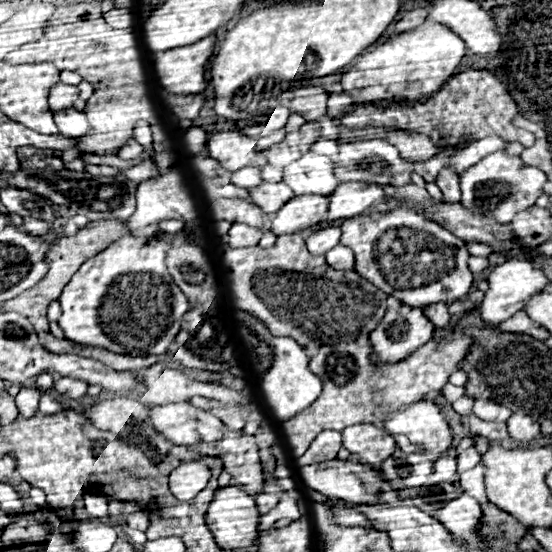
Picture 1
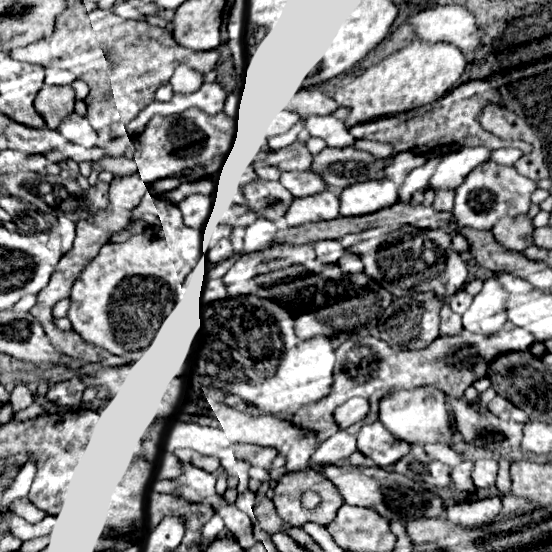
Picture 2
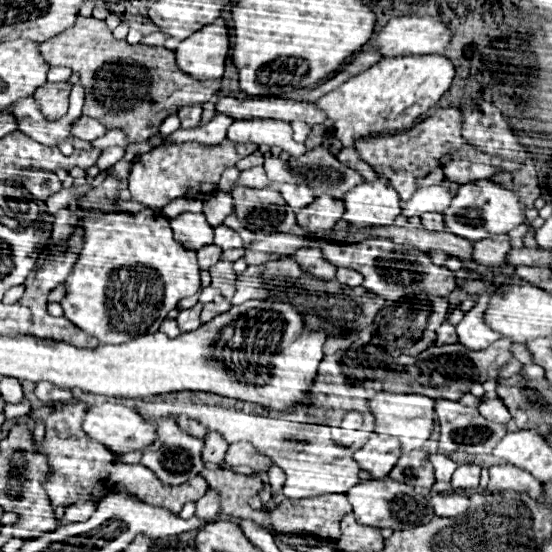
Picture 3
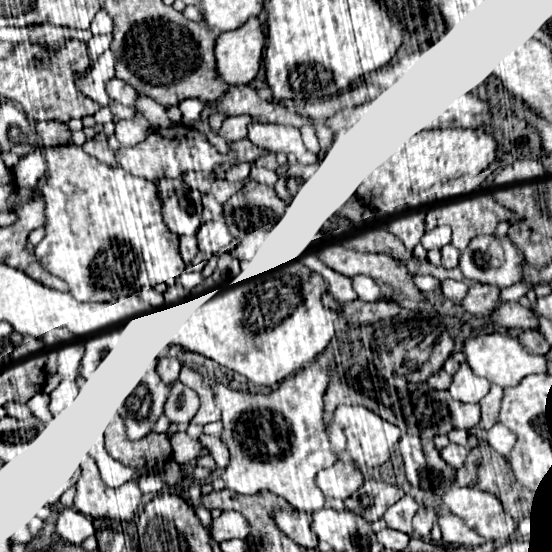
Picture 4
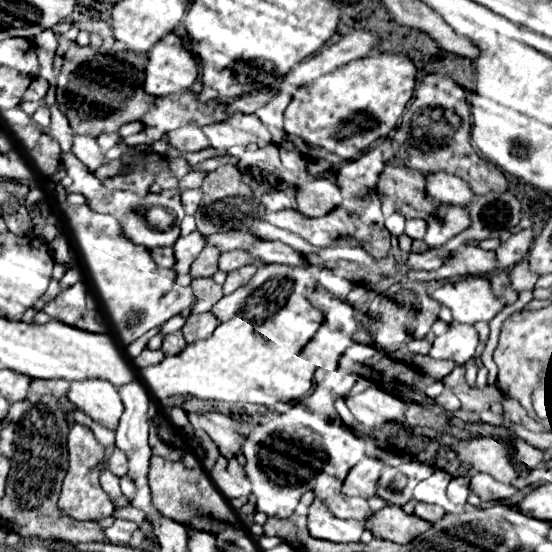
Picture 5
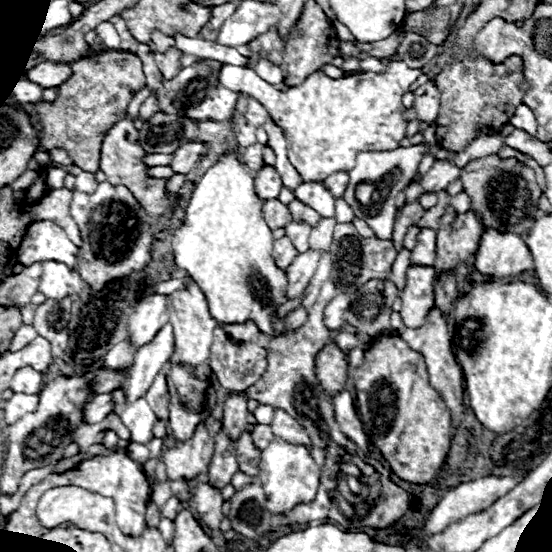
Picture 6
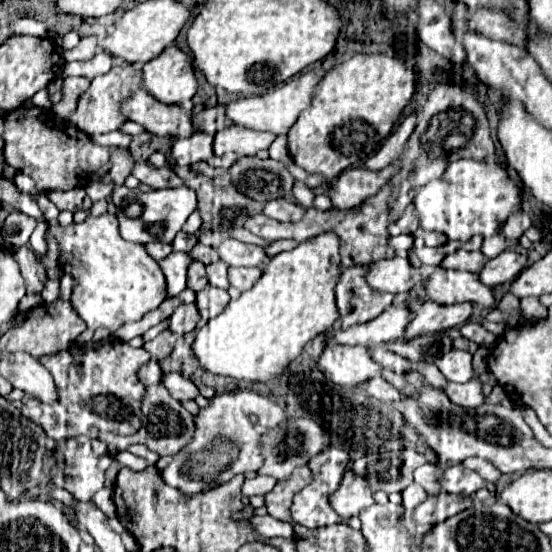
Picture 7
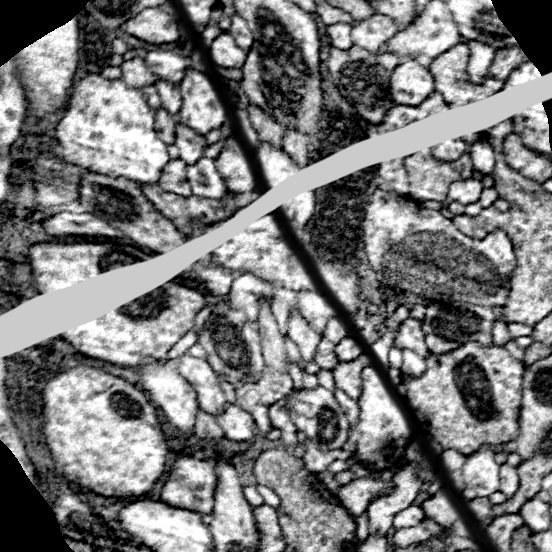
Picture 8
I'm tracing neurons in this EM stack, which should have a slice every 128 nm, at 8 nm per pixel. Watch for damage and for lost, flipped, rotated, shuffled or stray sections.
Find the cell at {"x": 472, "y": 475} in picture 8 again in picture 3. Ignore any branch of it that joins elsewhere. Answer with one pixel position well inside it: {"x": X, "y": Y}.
{"x": 119, "y": 428}

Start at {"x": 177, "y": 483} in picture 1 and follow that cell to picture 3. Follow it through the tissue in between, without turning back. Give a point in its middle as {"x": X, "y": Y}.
{"x": 116, "y": 524}

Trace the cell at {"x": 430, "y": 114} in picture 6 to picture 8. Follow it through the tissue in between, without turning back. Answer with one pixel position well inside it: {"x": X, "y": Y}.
{"x": 355, "y": 496}

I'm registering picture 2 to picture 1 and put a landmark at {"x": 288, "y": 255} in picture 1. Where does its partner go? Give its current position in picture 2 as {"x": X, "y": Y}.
{"x": 299, "y": 255}

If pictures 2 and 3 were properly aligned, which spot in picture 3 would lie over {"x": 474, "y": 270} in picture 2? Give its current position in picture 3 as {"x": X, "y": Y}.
{"x": 475, "y": 282}

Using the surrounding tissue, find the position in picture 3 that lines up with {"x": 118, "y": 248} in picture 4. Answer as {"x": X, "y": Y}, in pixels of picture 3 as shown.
{"x": 135, "y": 282}

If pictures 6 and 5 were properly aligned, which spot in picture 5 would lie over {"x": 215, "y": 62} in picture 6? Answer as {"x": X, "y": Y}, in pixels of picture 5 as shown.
{"x": 120, "y": 402}

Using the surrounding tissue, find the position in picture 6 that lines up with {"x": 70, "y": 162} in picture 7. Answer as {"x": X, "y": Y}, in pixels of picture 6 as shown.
{"x": 453, "y": 121}

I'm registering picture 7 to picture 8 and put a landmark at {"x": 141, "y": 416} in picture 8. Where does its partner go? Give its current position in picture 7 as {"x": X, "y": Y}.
{"x": 245, "y": 77}

